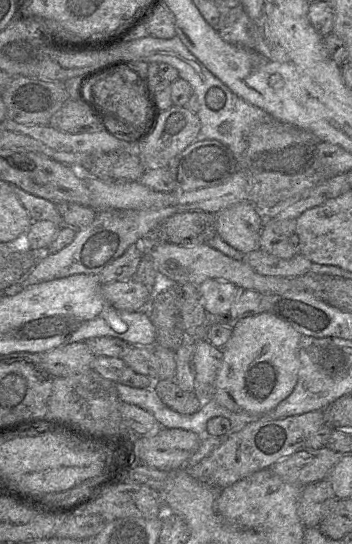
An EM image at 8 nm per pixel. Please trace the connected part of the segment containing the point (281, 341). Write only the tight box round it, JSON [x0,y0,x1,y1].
[213,312,301,415]

